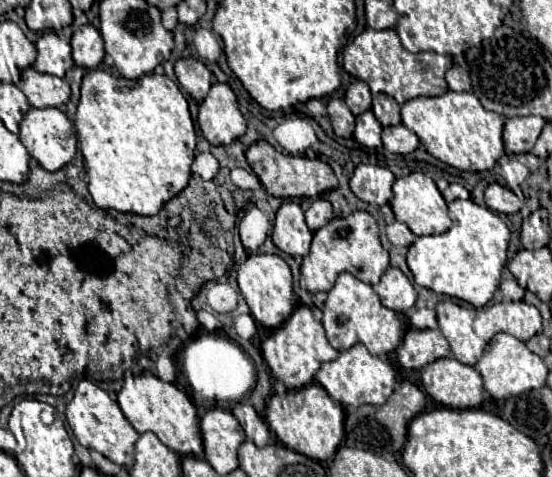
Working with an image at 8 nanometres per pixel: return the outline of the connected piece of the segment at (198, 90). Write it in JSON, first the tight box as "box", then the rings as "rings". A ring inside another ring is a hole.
{"box":[174,58,212,102],"rings":[[[178,58],[174,66],[176,78],[182,88],[196,100],[202,102],[212,86],[212,72],[196,58]]]}

